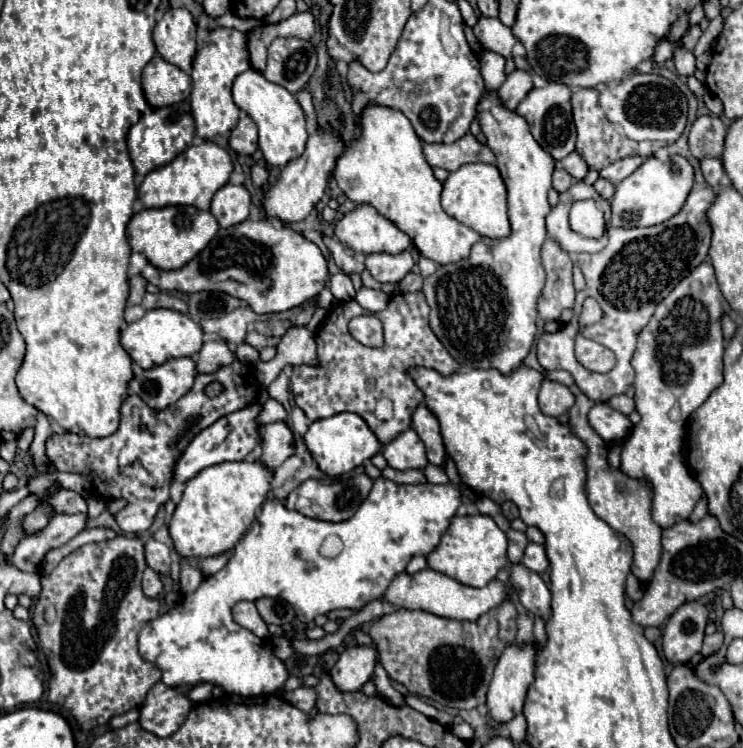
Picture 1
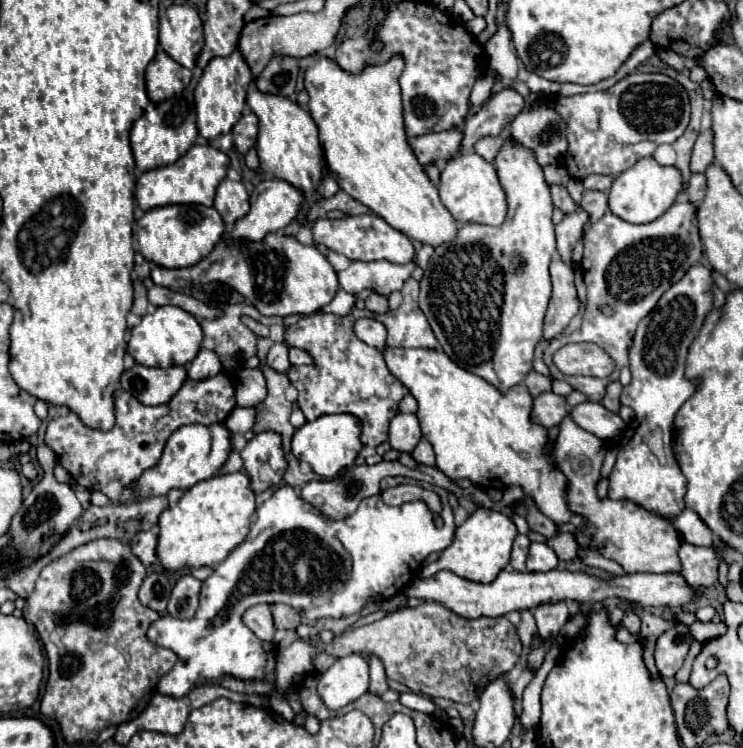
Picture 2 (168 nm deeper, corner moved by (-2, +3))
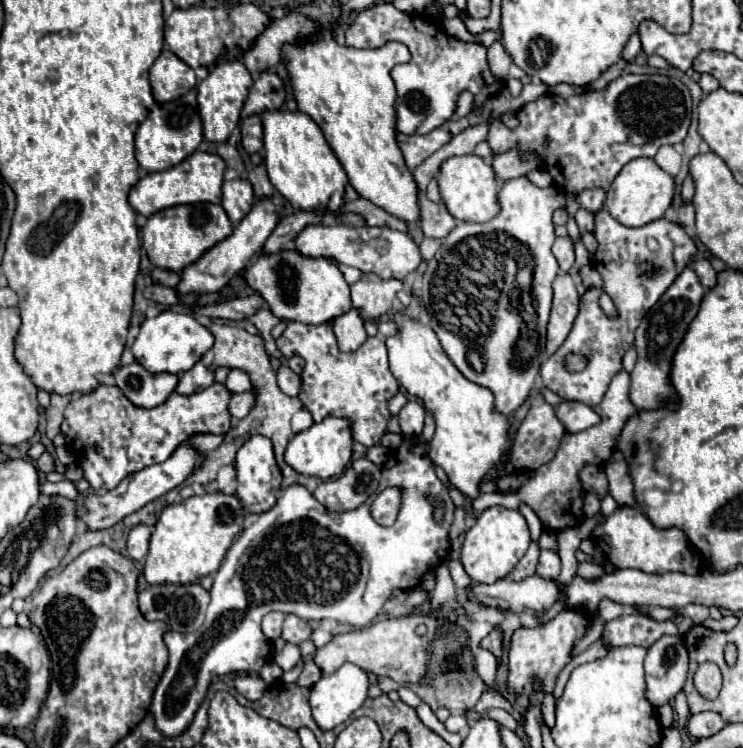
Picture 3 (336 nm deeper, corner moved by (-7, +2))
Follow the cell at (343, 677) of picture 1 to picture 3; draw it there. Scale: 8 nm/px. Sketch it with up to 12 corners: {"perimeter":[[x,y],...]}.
{"perimeter":[[344,664],[310,688],[320,730],[346,722],[368,696],[368,674]]}

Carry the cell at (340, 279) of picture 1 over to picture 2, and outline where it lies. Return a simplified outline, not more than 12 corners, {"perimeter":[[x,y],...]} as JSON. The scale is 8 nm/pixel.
{"perimeter":[[353,261],[337,273],[351,295],[373,289],[389,295],[403,287],[415,263]]}

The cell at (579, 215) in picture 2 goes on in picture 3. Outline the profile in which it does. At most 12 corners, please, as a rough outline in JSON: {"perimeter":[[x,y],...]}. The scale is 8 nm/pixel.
{"perimeter":[[556,238],[552,252],[566,274],[574,264],[570,238]]}

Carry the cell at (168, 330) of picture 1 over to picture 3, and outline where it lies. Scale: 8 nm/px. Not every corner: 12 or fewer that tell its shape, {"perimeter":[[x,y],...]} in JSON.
{"perimeter":[[192,314],[140,326],[132,354],[148,372],[182,374],[214,344]]}

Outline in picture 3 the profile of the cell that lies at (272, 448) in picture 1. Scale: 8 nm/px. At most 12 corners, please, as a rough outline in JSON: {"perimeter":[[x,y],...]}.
{"perimeter":[[248,438],[236,454],[236,498],[246,514],[276,504],[272,442]]}

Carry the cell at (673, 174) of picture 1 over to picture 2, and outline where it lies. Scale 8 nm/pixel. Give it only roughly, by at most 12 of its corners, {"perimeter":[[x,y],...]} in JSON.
{"perimeter":[[639,159],[609,189],[629,223],[659,219],[683,189],[677,167]]}

